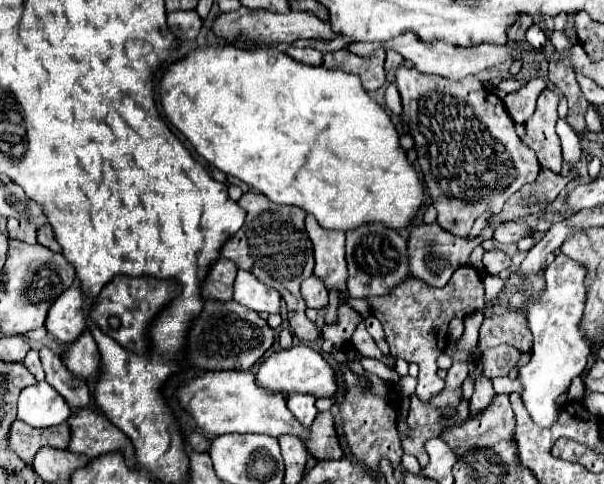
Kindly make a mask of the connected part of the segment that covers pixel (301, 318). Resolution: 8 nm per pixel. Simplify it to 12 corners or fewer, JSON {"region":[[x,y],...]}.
{"region":[[252,190],[238,206],[246,222],[220,256],[274,286],[290,332],[316,344],[296,292],[314,270],[306,212]]}

